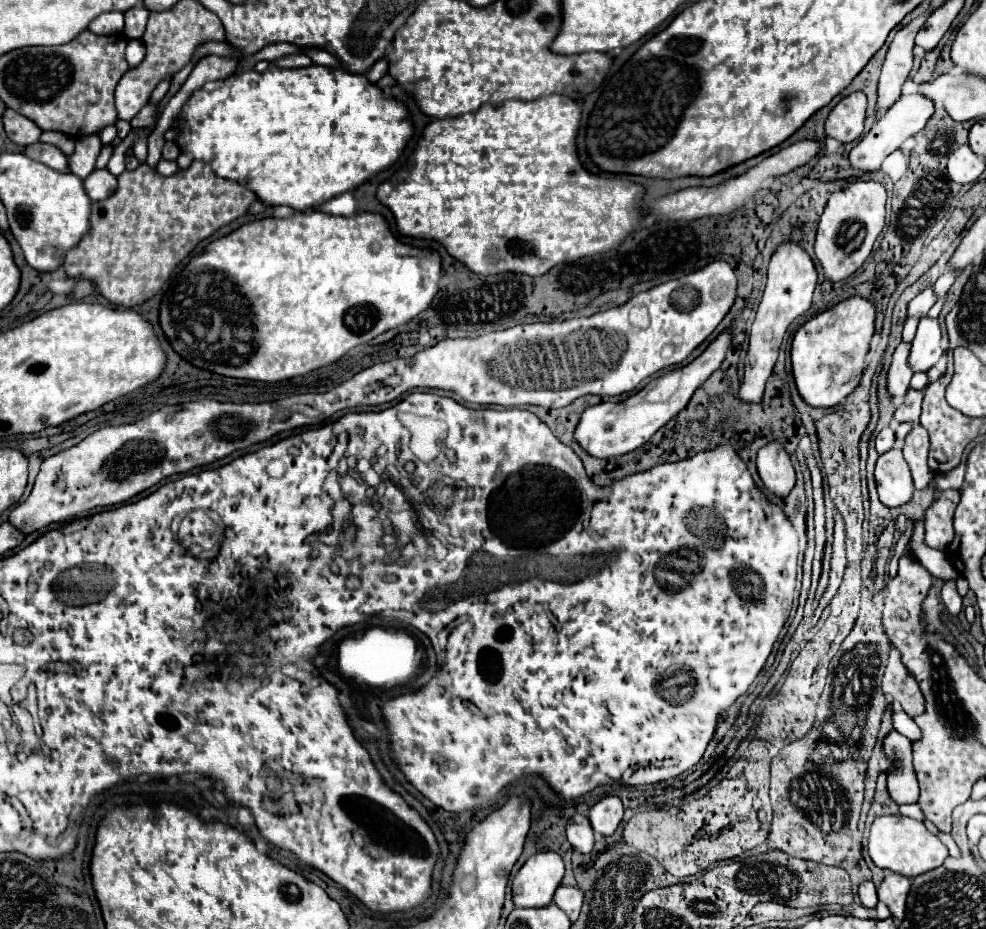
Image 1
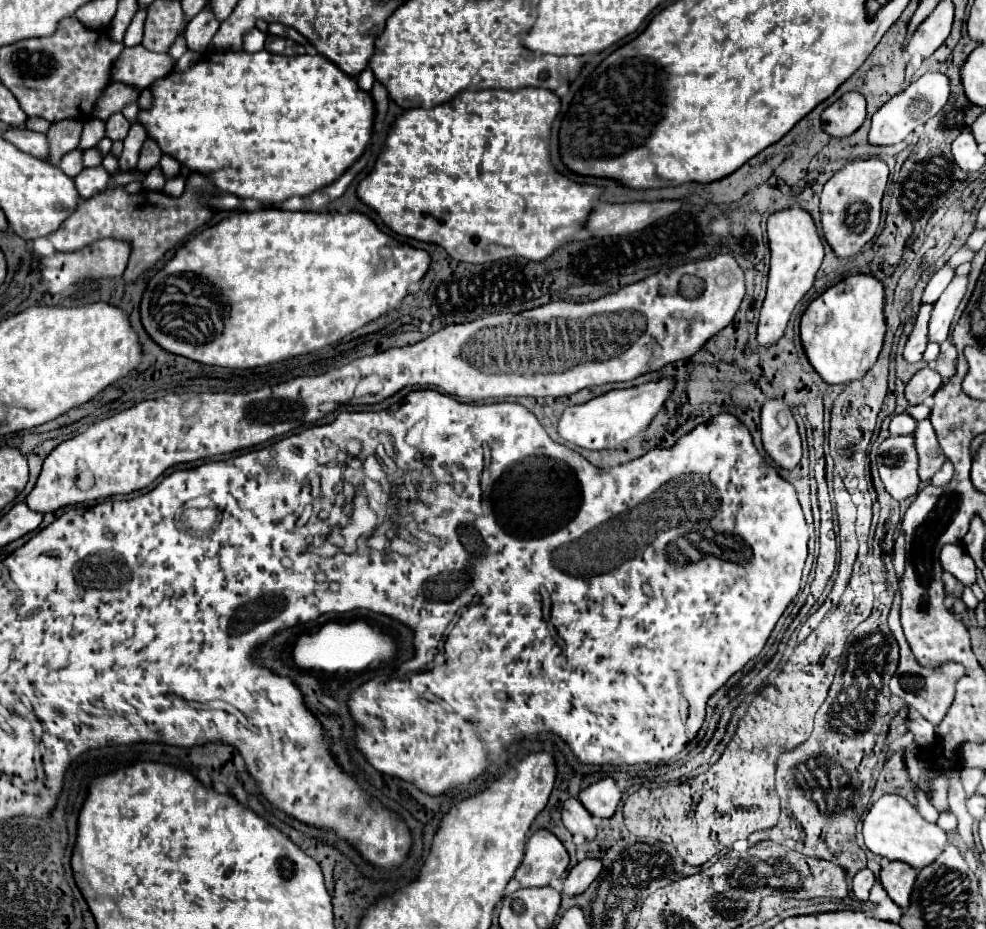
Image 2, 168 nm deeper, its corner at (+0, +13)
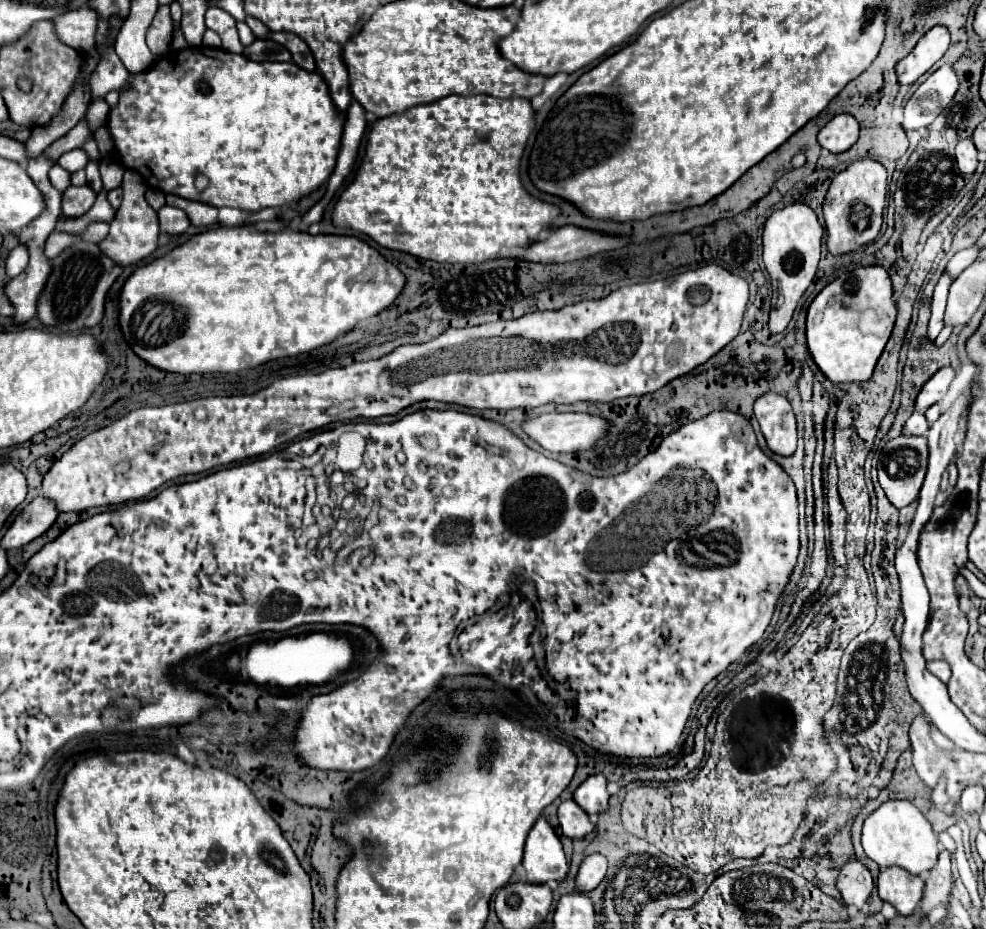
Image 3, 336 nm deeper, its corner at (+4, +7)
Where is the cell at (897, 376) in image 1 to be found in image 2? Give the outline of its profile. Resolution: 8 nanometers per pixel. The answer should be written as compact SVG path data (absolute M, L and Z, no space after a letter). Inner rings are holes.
M924 303L920 307L920 315L916 319L916 325L914 325L914 331L912 335L908 337L908 343L904 347L904 359L908 363L916 363L922 359L924 351L926 351L926 345L928 345L928 323L930 323L930 311L932 311L932 303Z

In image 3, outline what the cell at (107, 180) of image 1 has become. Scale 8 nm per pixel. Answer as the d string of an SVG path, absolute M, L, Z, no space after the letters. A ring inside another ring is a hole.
M70 185L62 193L62 213L66 217L80 217L94 205L96 193L90 185Z

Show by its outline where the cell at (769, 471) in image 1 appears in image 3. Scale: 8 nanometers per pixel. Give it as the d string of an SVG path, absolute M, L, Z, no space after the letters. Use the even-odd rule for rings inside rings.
M766 393L754 403L754 415L760 423L768 449L782 457L794 455L796 419L788 399L778 393Z

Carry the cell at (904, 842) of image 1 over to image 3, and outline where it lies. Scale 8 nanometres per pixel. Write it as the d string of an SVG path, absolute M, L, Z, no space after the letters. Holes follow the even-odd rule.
M904 799L884 801L874 813L870 813L862 827L862 847L864 853L880 867L898 865L912 875L930 871L938 859L938 837L926 817Z

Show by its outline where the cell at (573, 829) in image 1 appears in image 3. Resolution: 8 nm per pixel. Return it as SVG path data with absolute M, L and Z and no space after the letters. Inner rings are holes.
M562 801L560 803L558 821L560 821L562 833L568 839L582 839L594 831L594 823L574 801Z

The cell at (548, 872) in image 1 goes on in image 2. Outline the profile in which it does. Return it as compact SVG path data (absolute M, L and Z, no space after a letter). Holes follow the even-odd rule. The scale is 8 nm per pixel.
M538 829L526 845L516 879L522 887L546 887L550 879L560 877L568 867L568 853L560 839L548 829Z

